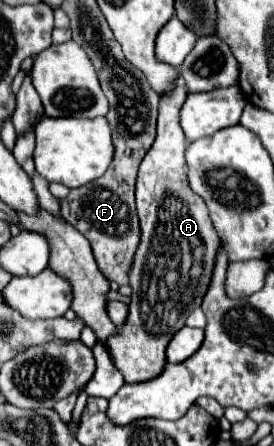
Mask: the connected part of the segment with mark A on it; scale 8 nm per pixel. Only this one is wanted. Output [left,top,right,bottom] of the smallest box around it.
[107,79,221,383]

